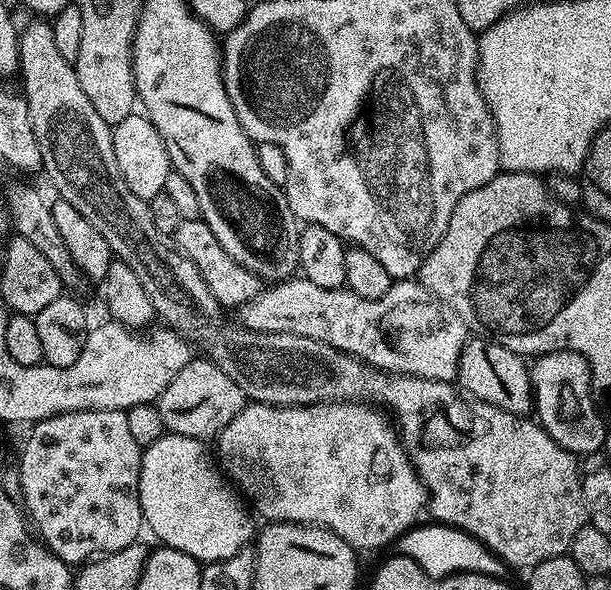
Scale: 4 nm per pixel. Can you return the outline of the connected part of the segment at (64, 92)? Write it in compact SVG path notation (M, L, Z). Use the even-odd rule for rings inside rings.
M40 17L32 20L33 23L25 27L23 24L19 32L18 75L24 78L22 94L30 113L34 137L38 137L38 145L42 149L43 174L48 174L53 189L57 191L55 194L74 205L74 209L78 209L78 213L82 213L82 217L86 217L86 221L90 221L90 225L106 237L106 245L110 245L113 256L134 269L138 281L142 281L142 289L146 289L150 297L153 312L159 318L161 315L167 326L197 348L206 346L208 339L212 339L207 354L253 403L270 407L312 407L318 402L383 405L394 416L408 460L424 483L427 514L432 514L431 518L437 524L455 527L472 535L497 558L504 560L509 568L531 569L550 557L567 552L570 541L574 541L574 533L585 527L590 515L583 497L582 468L576 464L579 463L577 456L562 449L562 445L558 445L558 441L554 441L554 437L550 437L539 422L528 417L517 417L514 413L506 413L506 409L471 398L451 382L385 373L353 354L336 350L310 337L298 337L294 333L248 331L239 325L231 327L224 323L225 312L214 293L210 293L206 281L202 281L198 265L180 254L168 240L160 238L158 229L154 229L147 202L130 193L118 169L112 127L98 117L78 81L75 66L68 63L54 45L51 22Z

